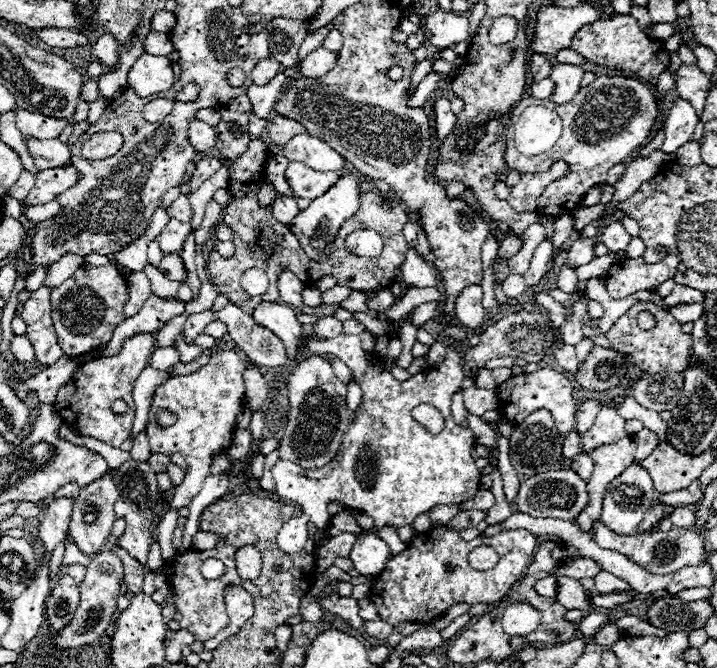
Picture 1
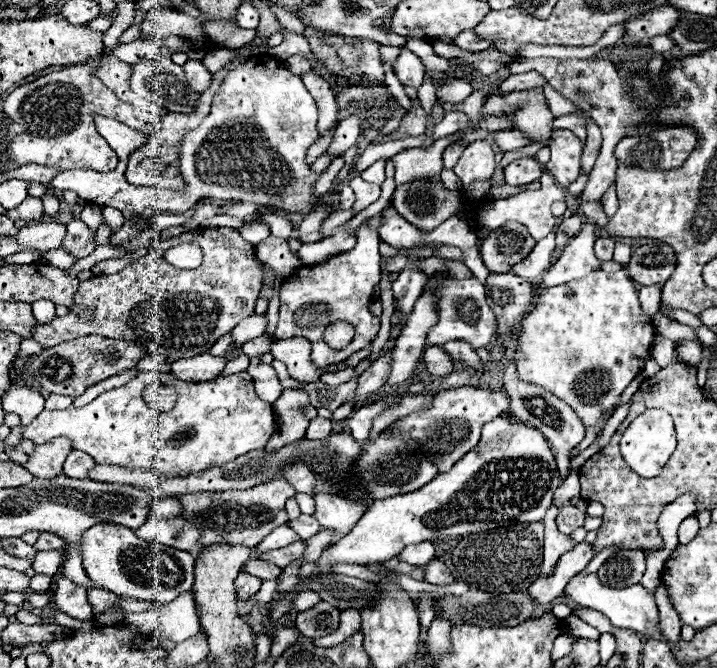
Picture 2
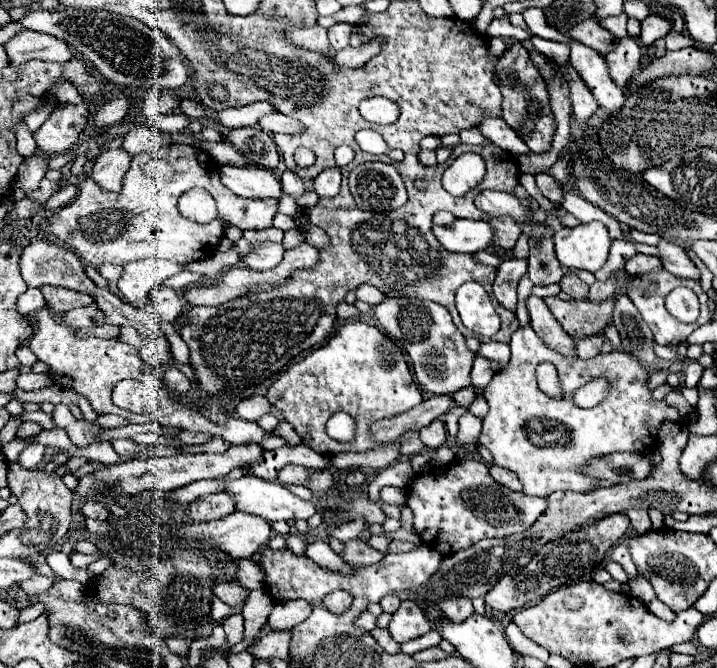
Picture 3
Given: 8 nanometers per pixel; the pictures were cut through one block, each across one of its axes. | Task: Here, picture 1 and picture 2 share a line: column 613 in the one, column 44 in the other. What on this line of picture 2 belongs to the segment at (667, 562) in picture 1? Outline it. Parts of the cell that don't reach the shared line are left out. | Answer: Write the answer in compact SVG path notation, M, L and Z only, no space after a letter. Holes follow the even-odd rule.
M40 532L40 538L38 538L38 542L34 544L34 550L36 552L40 552L40 550L44 550L44 548L56 548L56 550L60 550L60 548L64 548L64 540L60 538L60 536L56 536L56 534L52 534L52 532Z

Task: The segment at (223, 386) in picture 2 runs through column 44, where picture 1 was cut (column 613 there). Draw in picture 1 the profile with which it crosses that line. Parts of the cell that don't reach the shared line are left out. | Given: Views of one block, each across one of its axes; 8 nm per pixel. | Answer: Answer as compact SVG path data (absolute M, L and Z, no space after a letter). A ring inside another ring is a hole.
M602 408L592 424L592 428L582 436L582 452L590 454L600 444L612 444L628 436L624 430L624 418L620 418L612 408Z

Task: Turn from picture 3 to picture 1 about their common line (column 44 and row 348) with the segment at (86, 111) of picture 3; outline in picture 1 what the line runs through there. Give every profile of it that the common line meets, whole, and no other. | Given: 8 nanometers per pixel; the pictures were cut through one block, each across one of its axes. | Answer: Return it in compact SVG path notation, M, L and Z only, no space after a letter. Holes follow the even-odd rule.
M144 332L144 334L134 334L128 340L124 340L122 350L116 356L94 358L90 362L80 364L72 372L70 380L56 394L54 406L60 418L66 424L70 424L80 436L90 436L90 438L96 438L110 446L120 448L120 444L130 438L130 430L132 430L134 382L140 376L140 372L148 366L148 358L152 350L154 350L154 332ZM114 400L124 400L128 404L128 412L122 416L112 416Z

